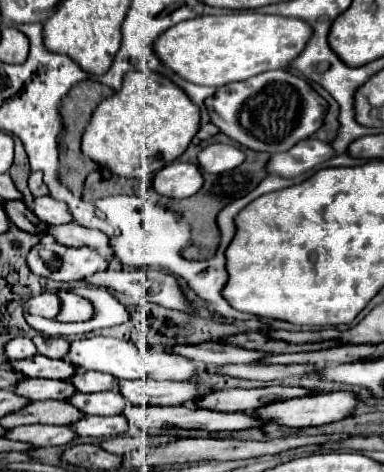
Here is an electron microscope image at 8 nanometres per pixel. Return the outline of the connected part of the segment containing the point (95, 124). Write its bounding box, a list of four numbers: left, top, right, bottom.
[81,71,199,179]

